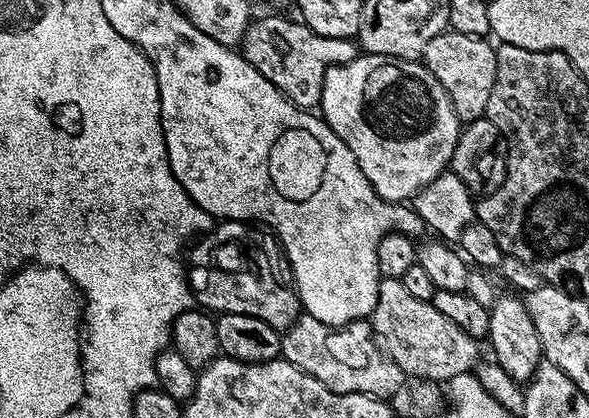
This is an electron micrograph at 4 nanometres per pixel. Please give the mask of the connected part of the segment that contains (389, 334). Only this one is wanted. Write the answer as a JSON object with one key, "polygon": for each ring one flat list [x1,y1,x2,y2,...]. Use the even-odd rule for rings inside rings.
{"polygon":[[381,279,378,282,377,300,371,322,373,336,377,339,381,351,387,357,391,357,391,361,395,361,395,365,399,365,399,369,403,369,406,377,413,378,414,375,414,380,432,381,434,384,441,385,446,380,455,377,456,374,472,372,479,363,478,340,463,333,463,329,459,329,459,325,455,325,455,321,451,321,451,317,443,317,443,313,439,313,439,309,435,309,433,302,419,301,413,294,407,293,407,289,403,289,399,279]]}

